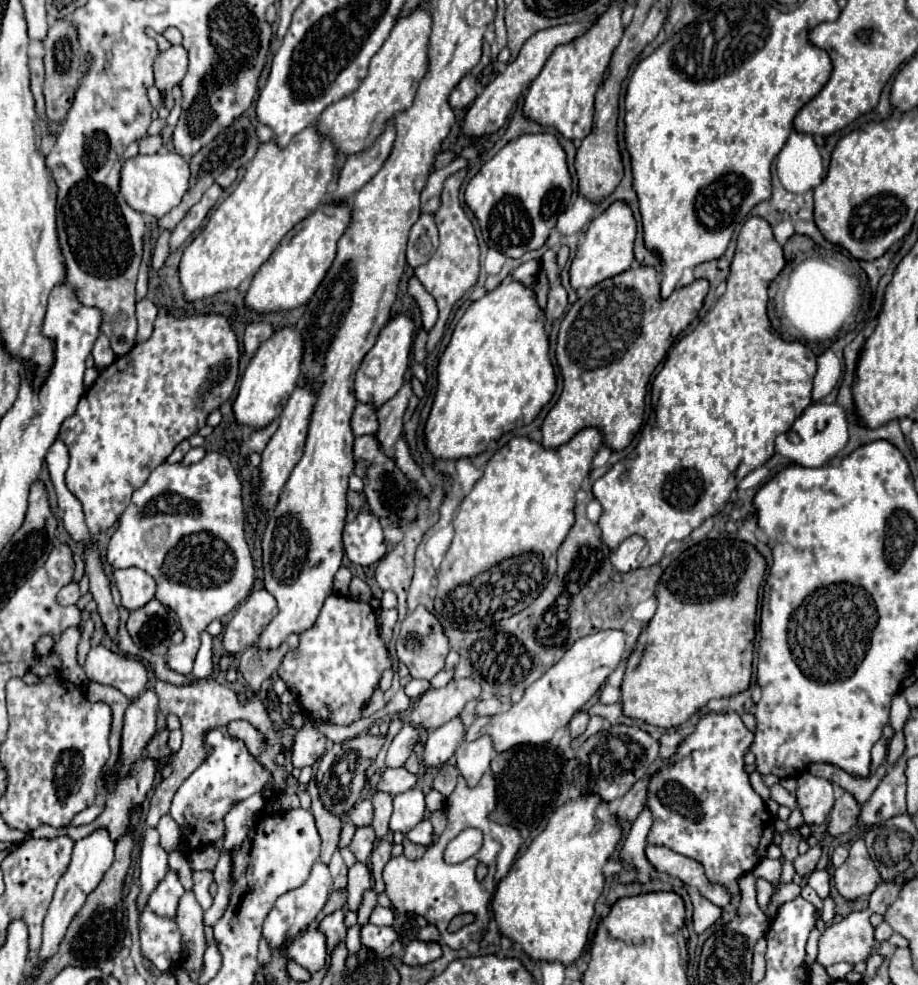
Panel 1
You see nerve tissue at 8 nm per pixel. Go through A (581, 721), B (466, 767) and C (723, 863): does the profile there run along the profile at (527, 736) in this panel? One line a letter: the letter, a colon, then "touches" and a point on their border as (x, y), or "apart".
A: touches (573, 716)
B: touches (482, 736)
C: apart

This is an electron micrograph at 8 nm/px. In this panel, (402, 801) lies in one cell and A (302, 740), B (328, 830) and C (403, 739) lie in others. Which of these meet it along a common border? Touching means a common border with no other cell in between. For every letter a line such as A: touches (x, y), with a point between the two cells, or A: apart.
A: apart
B: apart
C: apart

